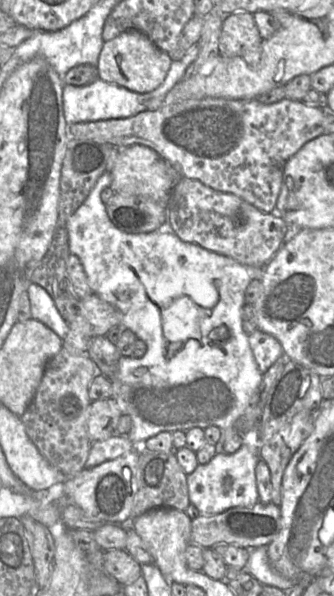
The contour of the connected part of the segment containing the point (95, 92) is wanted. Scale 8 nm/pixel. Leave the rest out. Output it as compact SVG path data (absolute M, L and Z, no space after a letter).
M198 45L192 46L180 60L172 62L163 83L155 90L146 93L137 93L100 78L88 86L64 84L63 111L68 125L78 122L128 118L147 110L159 109L164 105L167 93L183 79L187 68L196 60L198 53Z

